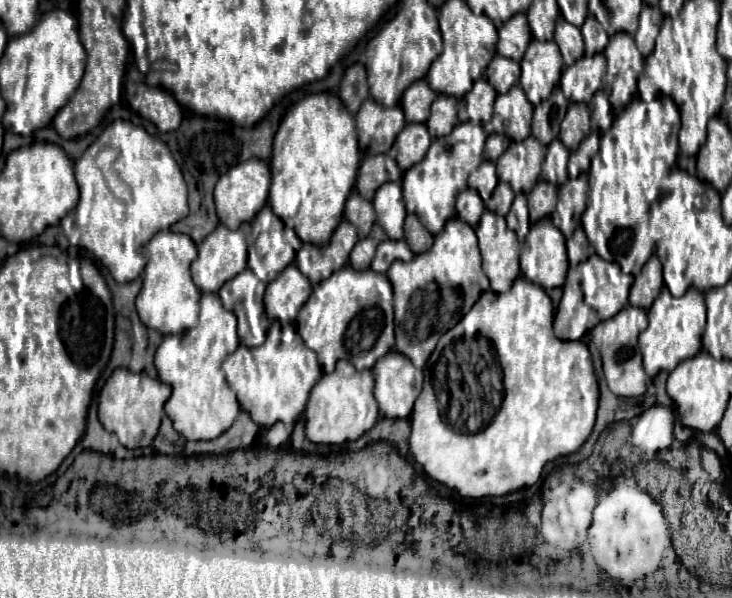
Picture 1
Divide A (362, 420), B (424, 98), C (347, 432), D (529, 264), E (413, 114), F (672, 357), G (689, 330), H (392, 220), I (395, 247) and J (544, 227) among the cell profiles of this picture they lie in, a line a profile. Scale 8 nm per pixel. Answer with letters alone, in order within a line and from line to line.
A C
B E
D J
F G
H
I

